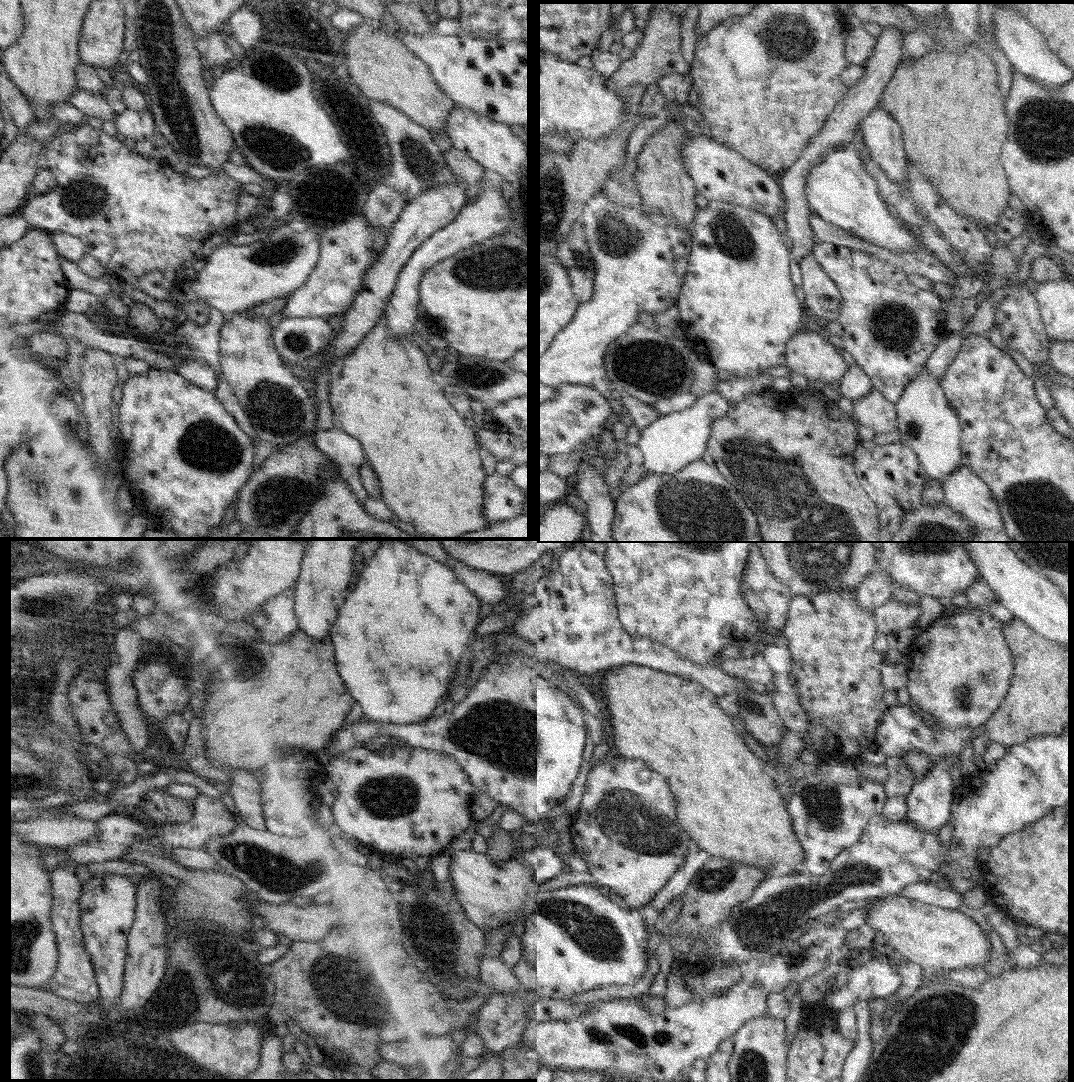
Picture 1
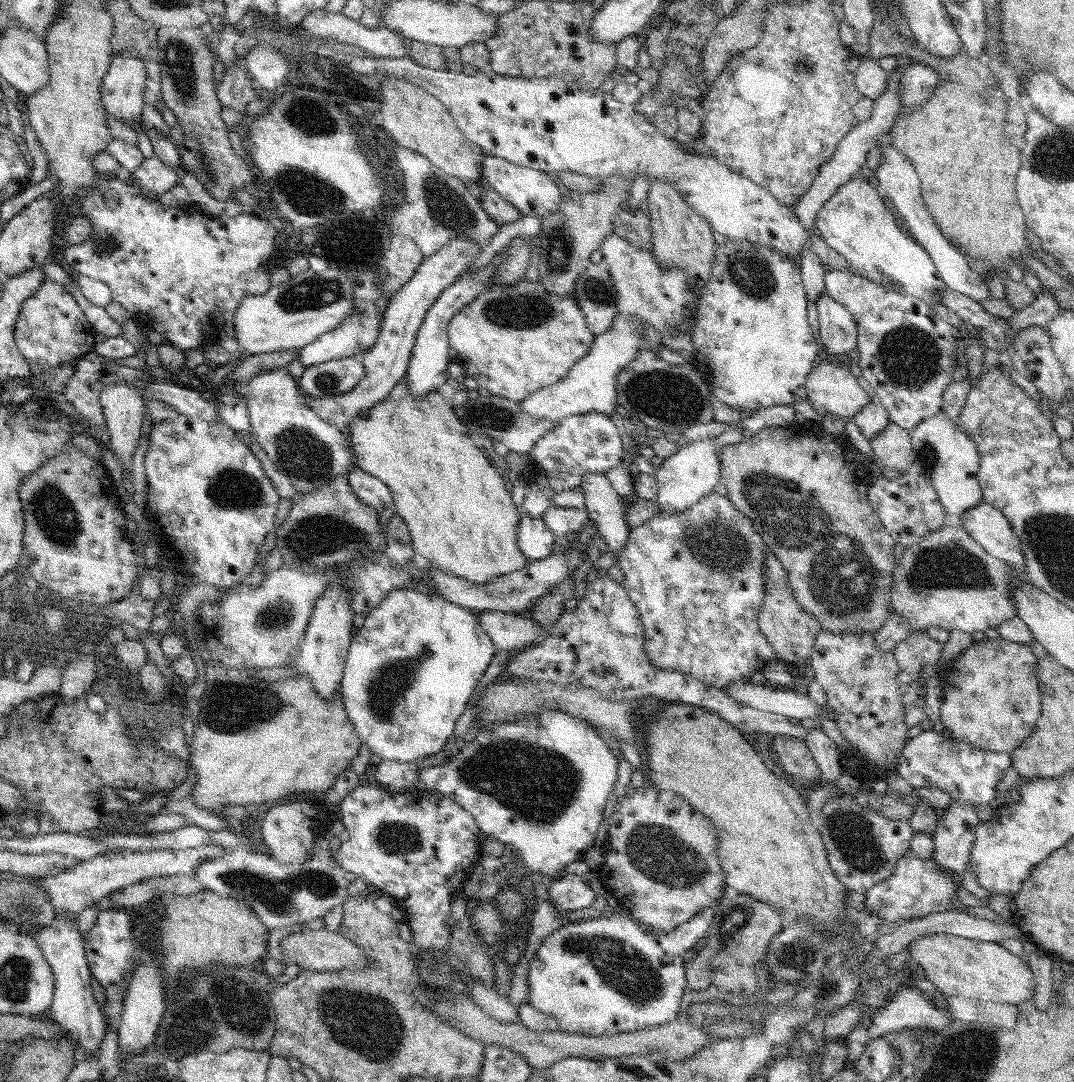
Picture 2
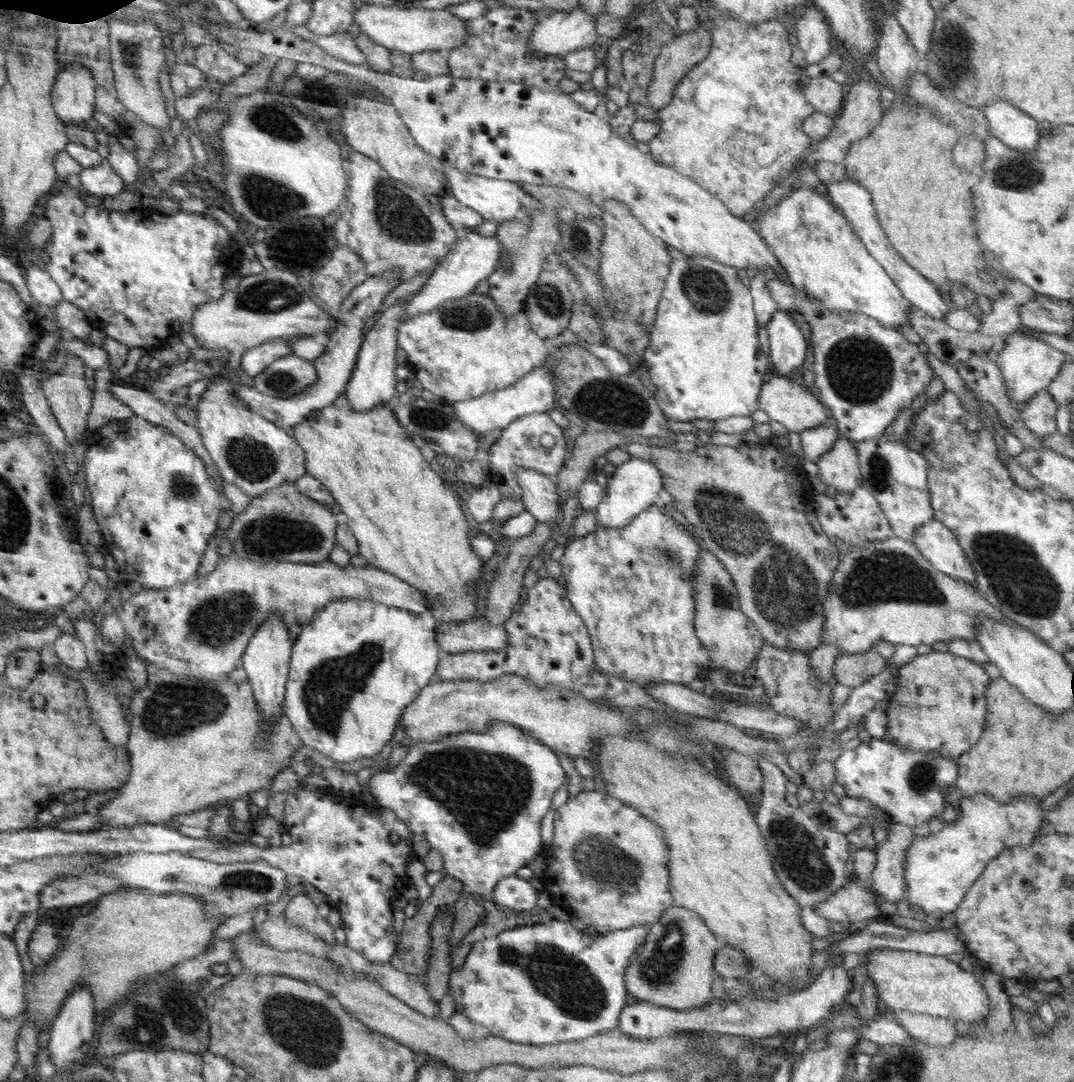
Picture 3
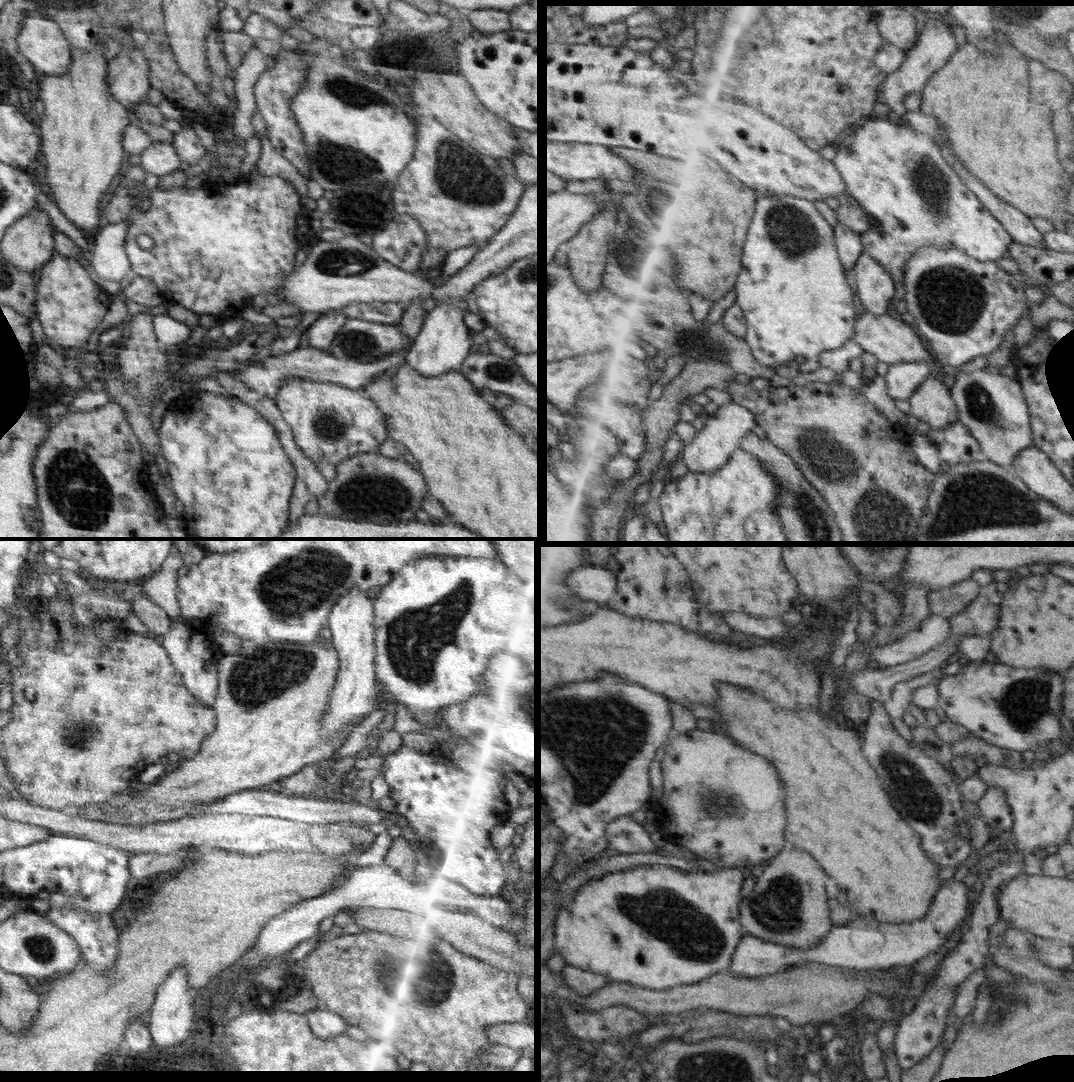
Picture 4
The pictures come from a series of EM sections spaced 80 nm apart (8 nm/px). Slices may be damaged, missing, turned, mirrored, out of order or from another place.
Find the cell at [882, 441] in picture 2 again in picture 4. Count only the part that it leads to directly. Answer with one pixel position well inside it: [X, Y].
[932, 403]

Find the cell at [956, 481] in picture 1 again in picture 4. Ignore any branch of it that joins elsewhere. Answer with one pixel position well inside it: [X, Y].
[1034, 469]

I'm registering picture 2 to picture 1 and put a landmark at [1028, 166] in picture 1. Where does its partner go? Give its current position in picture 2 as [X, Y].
[1040, 193]

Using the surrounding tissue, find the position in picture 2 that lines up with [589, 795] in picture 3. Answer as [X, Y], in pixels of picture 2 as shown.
[648, 788]

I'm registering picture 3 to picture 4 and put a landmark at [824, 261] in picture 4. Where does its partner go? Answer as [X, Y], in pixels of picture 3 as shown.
[739, 329]

